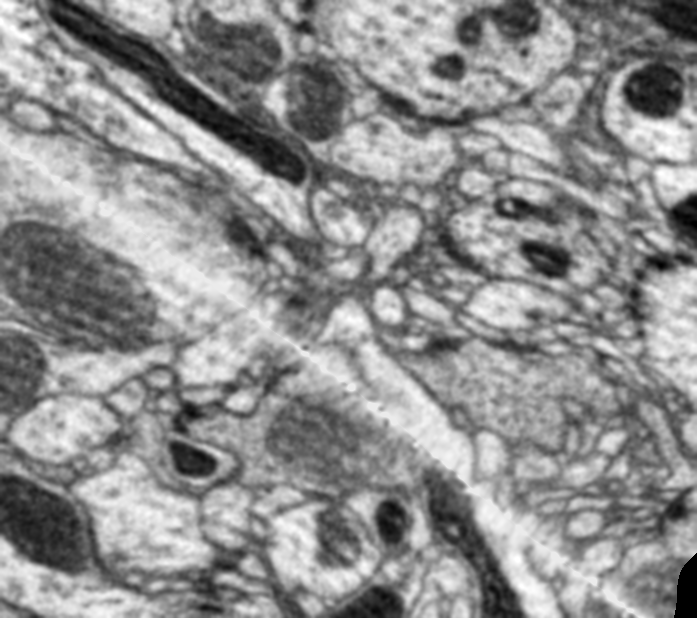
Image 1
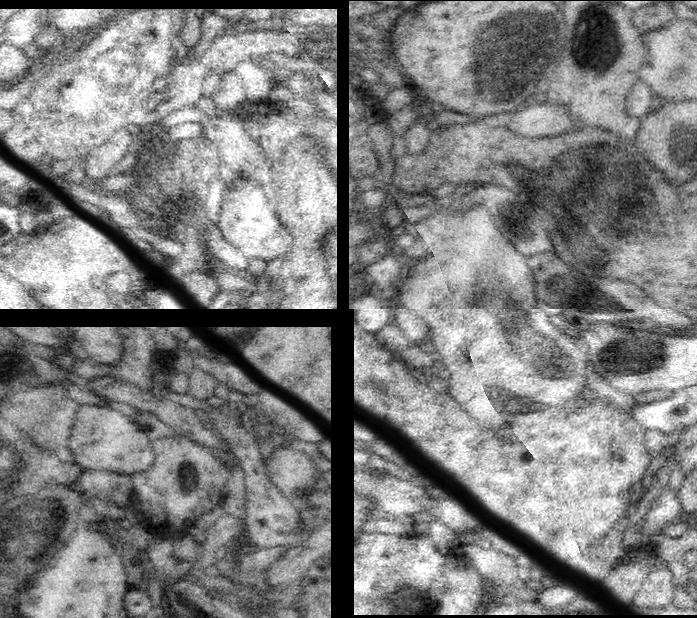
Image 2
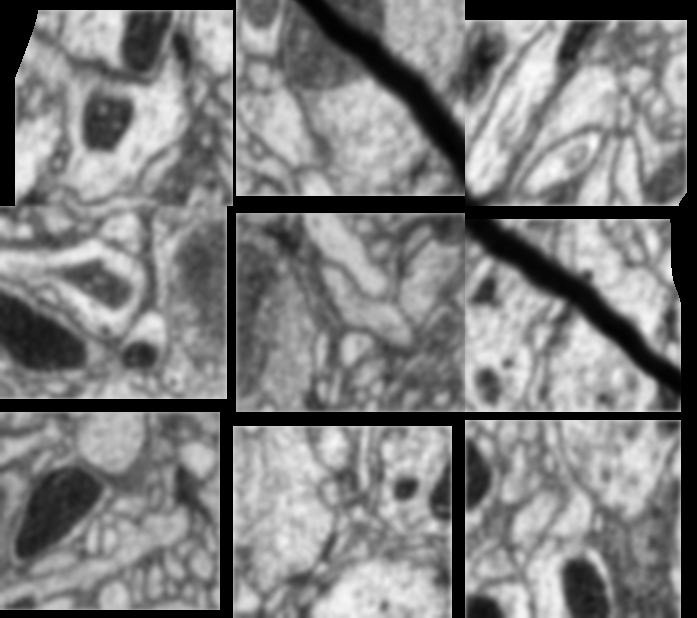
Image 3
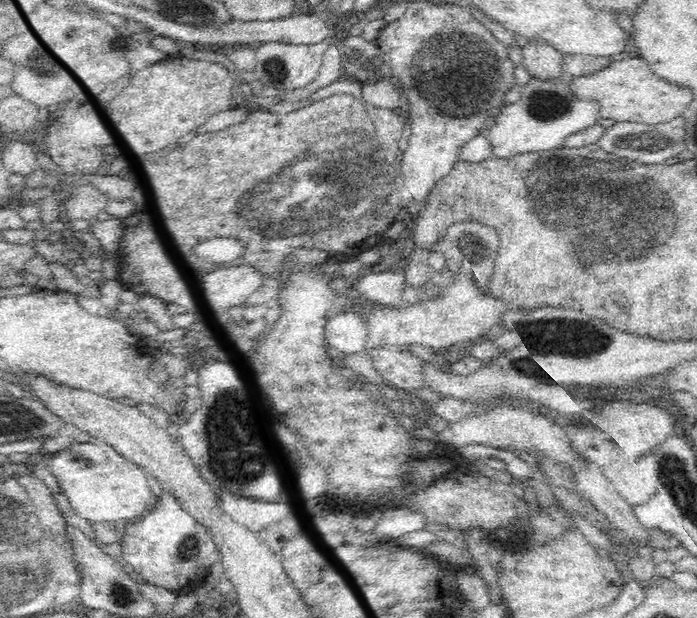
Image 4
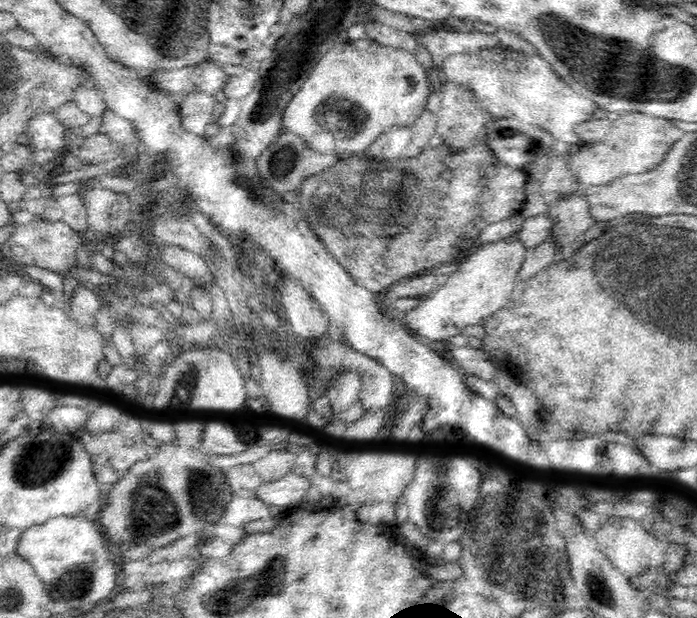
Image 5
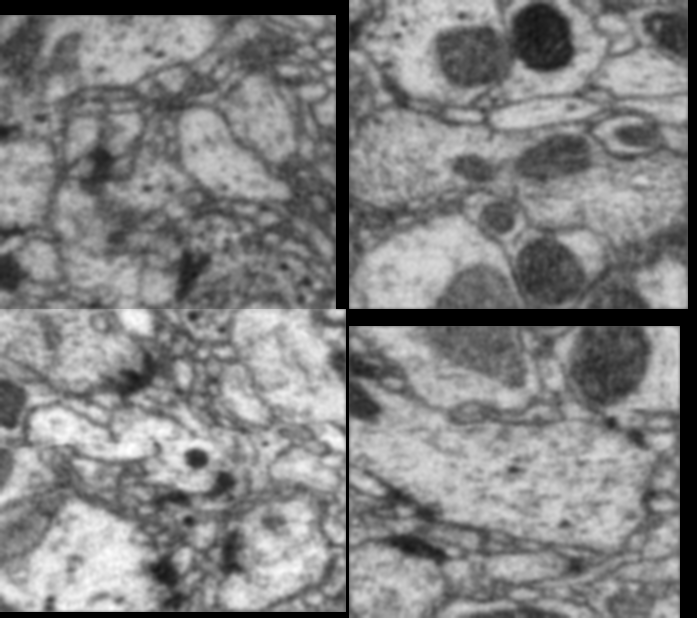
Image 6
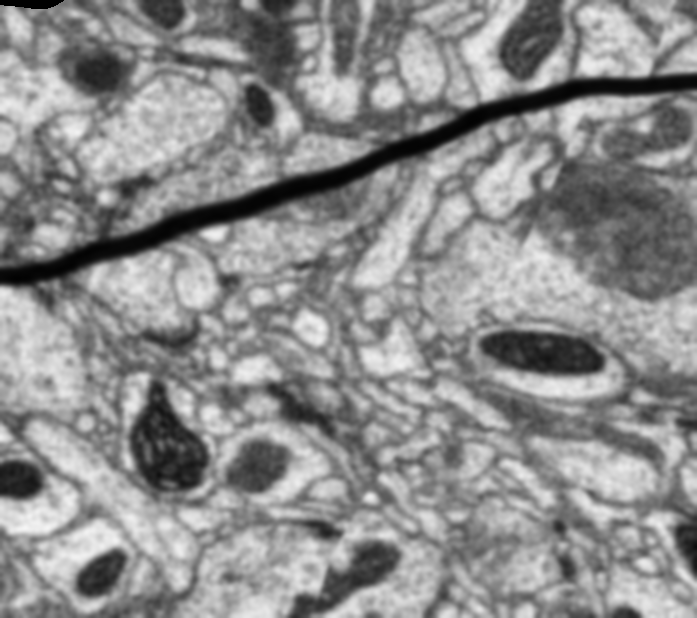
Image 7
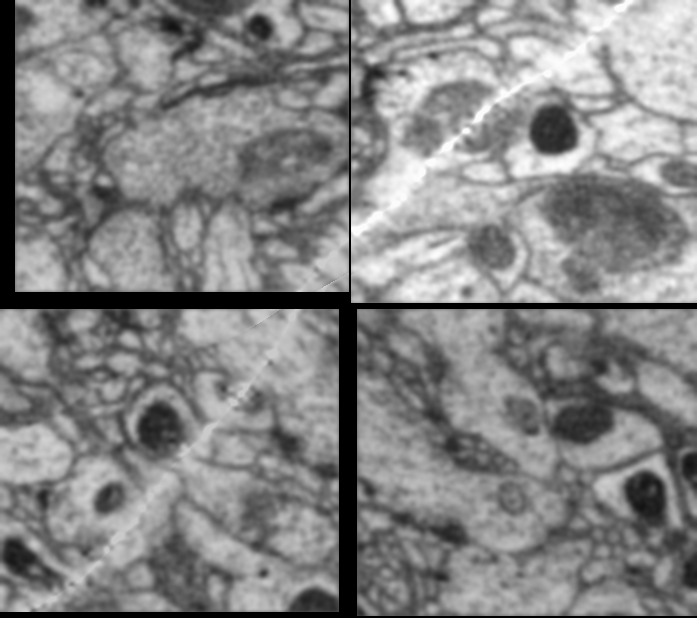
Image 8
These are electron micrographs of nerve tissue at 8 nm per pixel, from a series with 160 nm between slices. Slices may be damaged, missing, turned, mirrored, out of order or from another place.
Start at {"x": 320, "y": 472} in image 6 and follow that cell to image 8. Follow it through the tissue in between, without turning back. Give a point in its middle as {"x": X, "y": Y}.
{"x": 234, "y": 450}

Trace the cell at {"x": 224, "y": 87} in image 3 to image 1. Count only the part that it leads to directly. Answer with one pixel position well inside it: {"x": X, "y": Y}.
{"x": 126, "y": 401}

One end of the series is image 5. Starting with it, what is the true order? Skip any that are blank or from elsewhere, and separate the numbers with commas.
5, 1, 3, 7, 4, 8, 2, 6

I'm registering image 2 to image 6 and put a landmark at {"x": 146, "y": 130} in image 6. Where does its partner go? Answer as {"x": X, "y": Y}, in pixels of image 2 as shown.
{"x": 182, "y": 150}

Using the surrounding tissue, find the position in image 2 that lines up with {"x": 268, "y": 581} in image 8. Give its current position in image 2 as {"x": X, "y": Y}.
{"x": 320, "y": 584}

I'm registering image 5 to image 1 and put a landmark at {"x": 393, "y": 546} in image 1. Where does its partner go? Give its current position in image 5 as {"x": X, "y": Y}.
{"x": 286, "y": 120}

